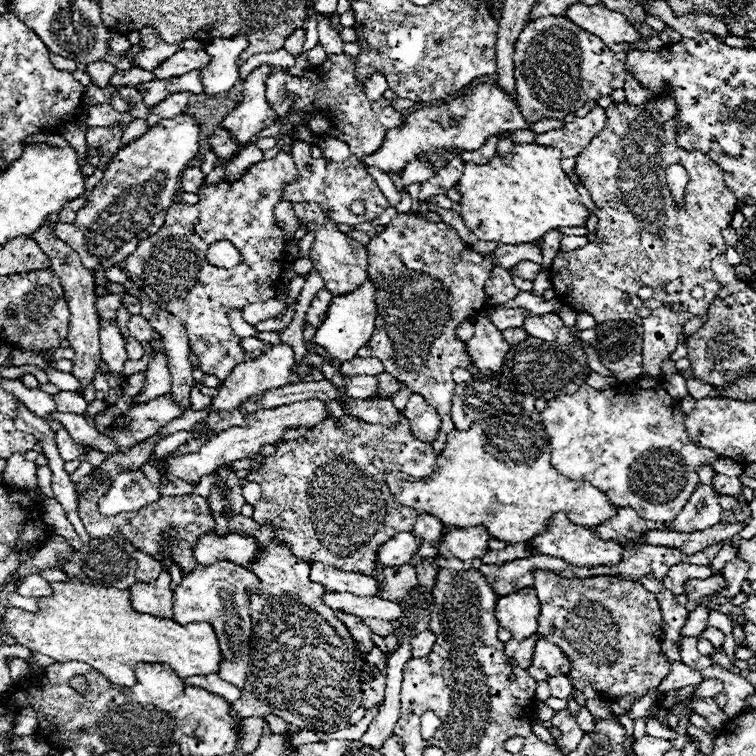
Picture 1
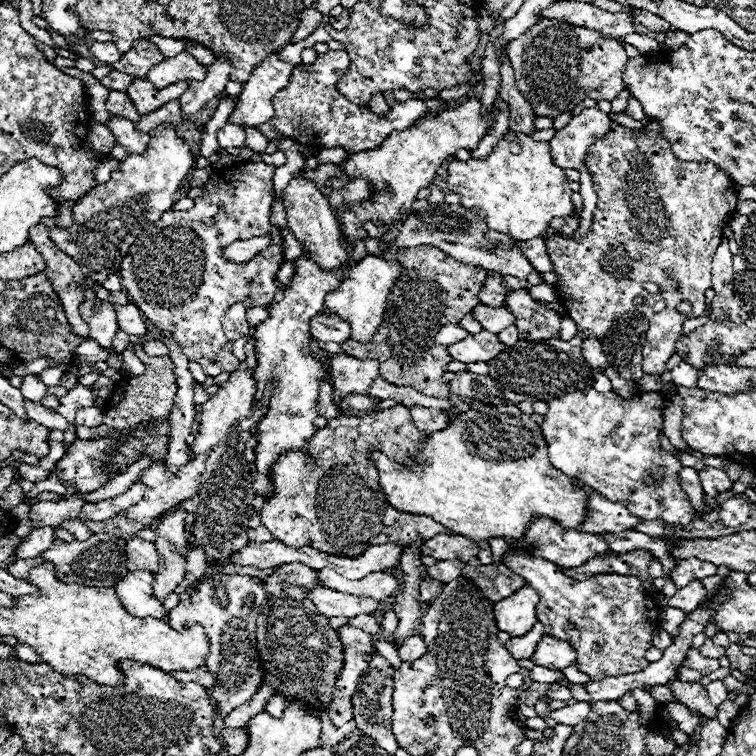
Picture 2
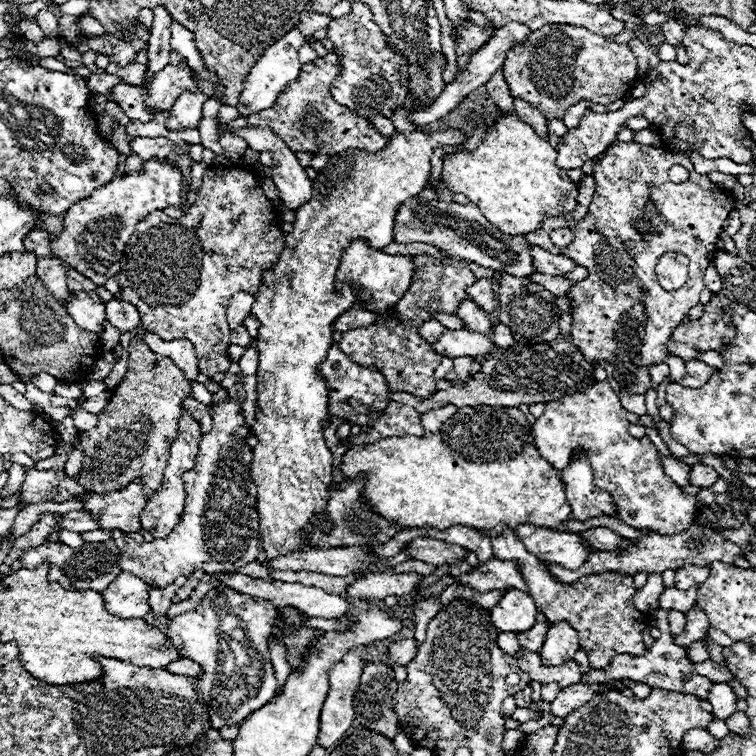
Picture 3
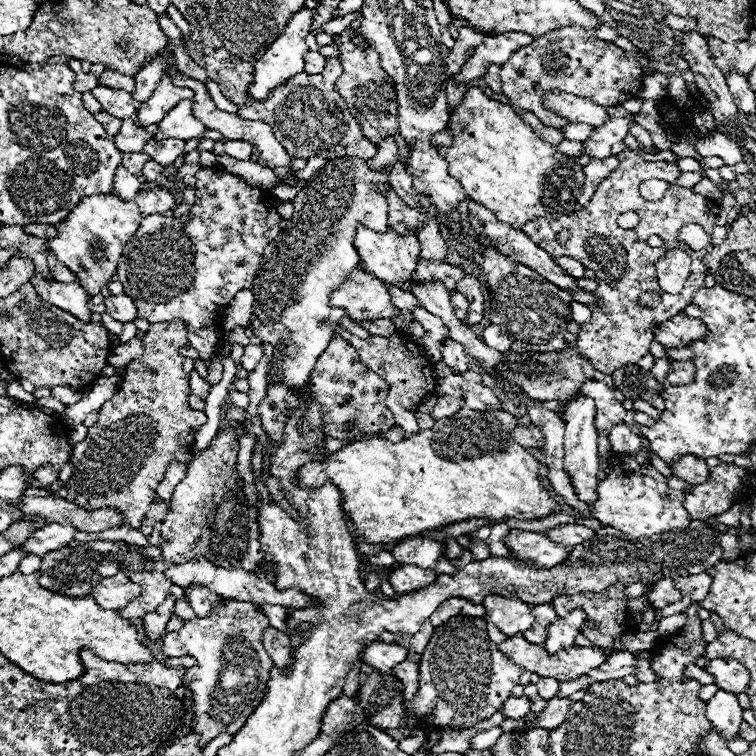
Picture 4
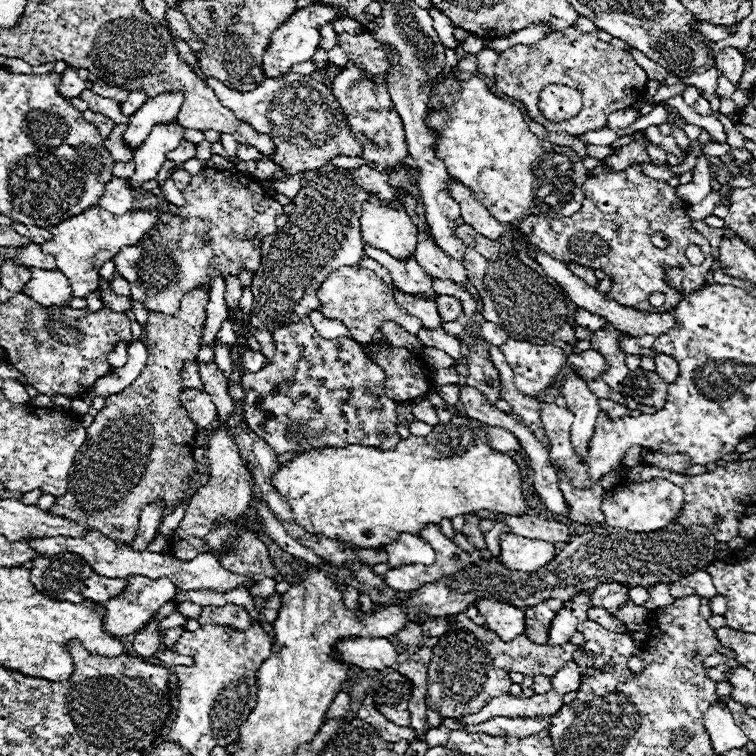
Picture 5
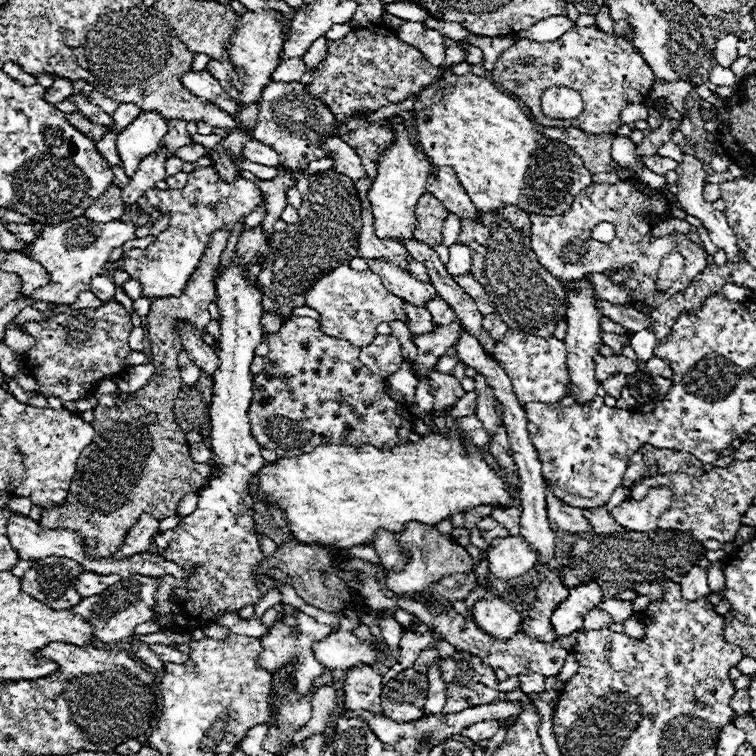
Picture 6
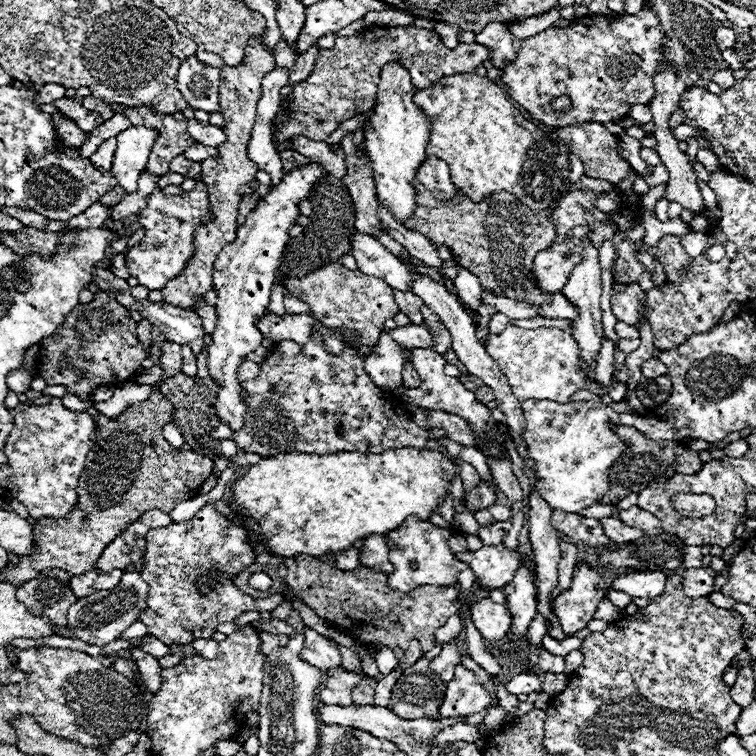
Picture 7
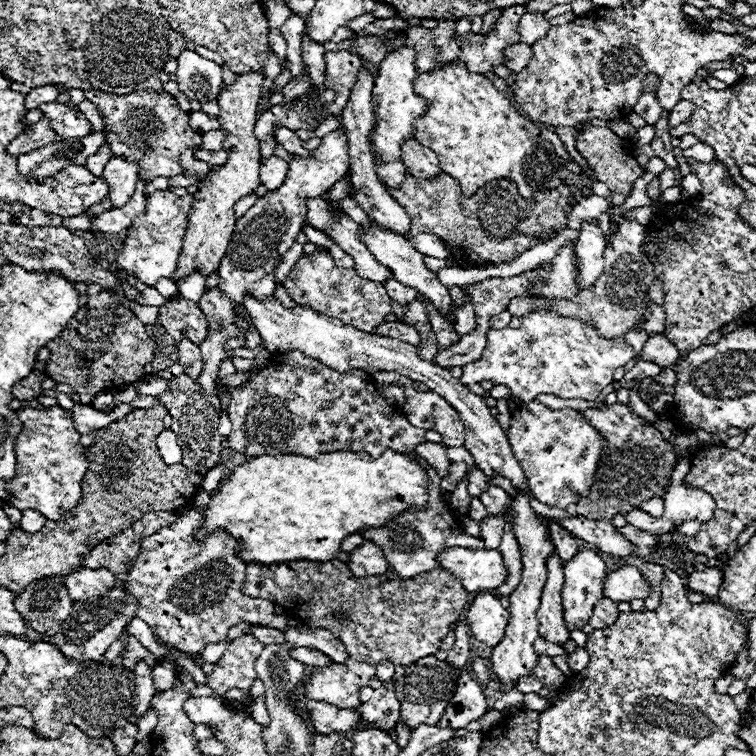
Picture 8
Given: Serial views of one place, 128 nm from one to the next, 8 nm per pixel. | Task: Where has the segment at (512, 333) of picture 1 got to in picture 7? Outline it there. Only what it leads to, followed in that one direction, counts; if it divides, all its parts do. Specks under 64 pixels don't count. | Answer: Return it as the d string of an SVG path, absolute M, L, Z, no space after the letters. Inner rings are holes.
M494 314L492 318L490 318L490 324L488 324L488 330L490 330L490 334L494 334L494 332L502 332L506 326L510 324L510 318L506 316L506 314Z

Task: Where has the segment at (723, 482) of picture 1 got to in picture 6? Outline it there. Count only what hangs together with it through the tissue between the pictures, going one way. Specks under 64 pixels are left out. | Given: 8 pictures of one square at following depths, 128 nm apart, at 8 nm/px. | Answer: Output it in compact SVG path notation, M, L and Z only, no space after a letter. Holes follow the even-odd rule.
M642 444L640 452L644 456L632 456L628 462L628 468L622 476L624 488L632 488L638 480L648 476L658 476L658 474L682 472L688 476L702 476L704 472L702 462L696 456L690 456L688 452L654 448L650 444Z

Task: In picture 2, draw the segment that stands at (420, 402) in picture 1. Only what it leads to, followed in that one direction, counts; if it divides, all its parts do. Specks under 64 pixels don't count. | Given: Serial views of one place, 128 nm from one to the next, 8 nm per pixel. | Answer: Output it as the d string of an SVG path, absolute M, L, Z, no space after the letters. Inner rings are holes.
M410 408L410 414L412 414L414 424L416 424L420 430L424 430L426 434L438 432L438 430L442 430L442 428L448 426L446 412L442 412L442 410L432 410L432 408Z

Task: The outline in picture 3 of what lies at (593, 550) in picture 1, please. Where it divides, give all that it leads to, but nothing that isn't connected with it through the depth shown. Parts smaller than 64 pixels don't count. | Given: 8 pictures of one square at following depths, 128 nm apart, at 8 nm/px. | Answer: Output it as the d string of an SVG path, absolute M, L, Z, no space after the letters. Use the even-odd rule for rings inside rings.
M526 522L520 524L514 534L538 560L558 564L568 570L580 568L590 554L590 548L582 546L576 532L552 532L550 528L540 528Z

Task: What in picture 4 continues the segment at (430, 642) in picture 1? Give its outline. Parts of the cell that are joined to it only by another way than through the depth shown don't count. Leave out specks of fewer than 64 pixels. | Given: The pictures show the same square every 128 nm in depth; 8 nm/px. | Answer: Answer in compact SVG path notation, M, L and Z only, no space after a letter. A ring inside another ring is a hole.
M370 642L364 650L362 650L362 662L372 666L374 670L380 672L388 672L390 668L394 668L396 664L406 660L408 650L400 644L388 644L388 642Z

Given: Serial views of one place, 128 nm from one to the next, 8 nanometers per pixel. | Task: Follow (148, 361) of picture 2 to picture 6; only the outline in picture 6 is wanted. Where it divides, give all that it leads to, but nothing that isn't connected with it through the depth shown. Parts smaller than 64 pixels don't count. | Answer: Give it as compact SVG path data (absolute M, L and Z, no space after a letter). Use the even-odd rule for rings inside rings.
M220 228L210 236L208 248L180 296L164 296L152 302L146 328L152 342L152 364L156 366L156 372L144 388L134 392L136 398L132 402L114 408L98 404L94 408L94 444L86 446L78 460L70 484L70 496L62 508L48 508L38 520L46 530L76 532L84 542L84 552L92 560L110 558L140 514L148 512L158 520L172 516L186 494L198 492L206 484L210 464L198 464L192 460L186 434L178 428L172 414L172 404L182 386L176 358L184 348L174 334L168 316L190 320L200 330L206 328L210 322L208 304L216 298L214 274L220 268L220 256L226 248L228 236L228 228Z

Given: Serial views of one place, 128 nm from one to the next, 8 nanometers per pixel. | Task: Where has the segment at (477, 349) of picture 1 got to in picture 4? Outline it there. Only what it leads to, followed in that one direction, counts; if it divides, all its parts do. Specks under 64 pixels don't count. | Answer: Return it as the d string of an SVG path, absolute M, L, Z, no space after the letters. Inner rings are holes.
M412 308L412 314L414 320L418 320L426 328L426 336L420 340L420 348L424 348L424 354L428 354L430 362L438 362L440 360L438 346L448 336L448 328L438 316L432 316L424 308Z

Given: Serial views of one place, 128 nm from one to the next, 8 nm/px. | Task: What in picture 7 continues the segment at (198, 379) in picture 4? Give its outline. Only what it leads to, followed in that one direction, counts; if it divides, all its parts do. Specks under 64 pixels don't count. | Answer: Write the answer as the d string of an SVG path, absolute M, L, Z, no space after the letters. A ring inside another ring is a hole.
M182 344L182 372L186 376L196 376L196 356L188 344Z

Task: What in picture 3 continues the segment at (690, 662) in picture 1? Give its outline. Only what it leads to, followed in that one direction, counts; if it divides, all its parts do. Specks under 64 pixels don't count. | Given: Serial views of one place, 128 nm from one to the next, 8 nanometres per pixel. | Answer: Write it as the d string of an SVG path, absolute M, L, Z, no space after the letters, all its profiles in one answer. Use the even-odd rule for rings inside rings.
M706 660L702 664L694 664L694 670L706 678L710 678L712 682L730 682L734 678L734 674L728 670L728 666L720 666L714 660Z

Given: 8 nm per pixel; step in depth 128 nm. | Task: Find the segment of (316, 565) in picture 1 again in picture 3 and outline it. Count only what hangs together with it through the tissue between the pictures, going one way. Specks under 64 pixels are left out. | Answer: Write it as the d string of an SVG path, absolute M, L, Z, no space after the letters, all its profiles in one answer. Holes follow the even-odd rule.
M368 572L358 582L348 586L346 594L356 598L370 598L370 600L384 600L386 596L408 596L414 588L422 582L422 574L406 572L406 574L392 574L392 572Z

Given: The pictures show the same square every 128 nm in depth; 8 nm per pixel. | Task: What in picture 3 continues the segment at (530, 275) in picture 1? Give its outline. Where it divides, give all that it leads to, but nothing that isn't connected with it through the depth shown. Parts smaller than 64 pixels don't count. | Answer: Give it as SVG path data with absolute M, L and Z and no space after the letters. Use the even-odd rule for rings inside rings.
M412 198L398 208L394 218L394 242L412 244L424 242L446 250L452 256L478 262L484 268L504 270L514 276L528 276L534 272L532 258L528 254L530 246L524 236L510 236L490 224L478 210L476 204L456 204L456 202L438 202L438 200L418 200Z

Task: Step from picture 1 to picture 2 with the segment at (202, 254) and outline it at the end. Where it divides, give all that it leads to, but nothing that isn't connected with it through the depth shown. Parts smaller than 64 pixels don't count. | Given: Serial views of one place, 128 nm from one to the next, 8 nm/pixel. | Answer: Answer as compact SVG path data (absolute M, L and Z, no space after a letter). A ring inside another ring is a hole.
M264 162L258 164L240 164L222 168L220 172L214 172L210 180L204 184L202 196L194 200L194 208L188 212L174 212L168 210L160 216L158 222L150 222L150 226L144 228L144 232L136 238L136 242L130 246L128 254L124 256L120 264L120 278L122 284L130 296L130 300L142 308L142 314L146 316L152 330L160 334L172 334L176 344L182 346L188 360L198 362L202 370L208 376L218 376L222 372L234 372L238 370L240 362L232 354L232 340L228 340L222 334L222 316L226 310L242 302L244 298L250 298L254 306L266 306L272 302L274 294L280 290L276 272L280 264L284 262L282 254L282 236L280 230L270 224L272 214L272 176L274 166L268 166ZM256 236L272 236L272 244L258 252L252 260L244 264L228 262L224 256L220 256L220 250L236 240L250 240Z

